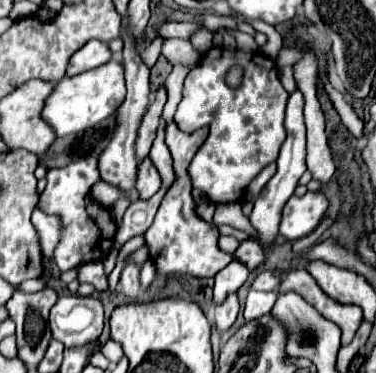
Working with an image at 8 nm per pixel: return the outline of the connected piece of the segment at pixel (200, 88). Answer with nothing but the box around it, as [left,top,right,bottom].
[174,47,288,203]

